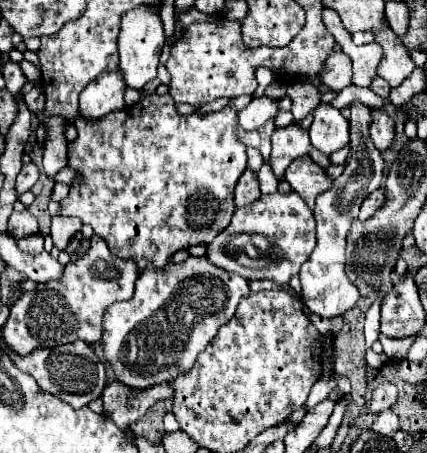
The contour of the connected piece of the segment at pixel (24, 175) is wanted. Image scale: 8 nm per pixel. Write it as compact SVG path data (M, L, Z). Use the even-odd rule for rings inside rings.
M32 162L24 164L20 174L16 176L16 186L14 186L16 188L16 196L22 196L24 192L28 192L36 184L36 180L38 180L38 168L36 168L36 164L32 164Z

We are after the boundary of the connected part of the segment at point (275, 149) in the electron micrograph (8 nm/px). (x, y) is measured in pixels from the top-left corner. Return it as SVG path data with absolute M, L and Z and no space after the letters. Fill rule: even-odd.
M290 124L286 128L278 128L272 134L272 156L270 156L270 166L272 166L274 176L278 180L282 180L288 164L300 156L310 156L320 168L332 166L330 156L320 154L320 150L316 150L312 146L306 130L298 128L296 124Z

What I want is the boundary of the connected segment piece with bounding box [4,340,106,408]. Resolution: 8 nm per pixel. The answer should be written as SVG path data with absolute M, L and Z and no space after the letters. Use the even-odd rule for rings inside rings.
M76 340L72 344L56 346L56 348L32 350L32 354L28 354L28 356L18 356L18 354L10 352L8 346L4 346L4 354L8 354L12 358L16 368L30 374L42 390L58 396L60 400L68 402L72 408L82 408L88 402L100 398L104 384L106 384L102 362L94 354L94 350L86 342L80 342L80 340Z

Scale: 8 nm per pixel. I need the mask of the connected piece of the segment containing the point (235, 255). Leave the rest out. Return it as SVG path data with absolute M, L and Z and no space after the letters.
M292 194L260 196L256 202L244 208L236 208L230 226L206 244L206 258L228 272L240 274L246 280L272 280L276 284L288 284L298 274L302 262L308 260L316 246L316 222L312 210L304 200Z

